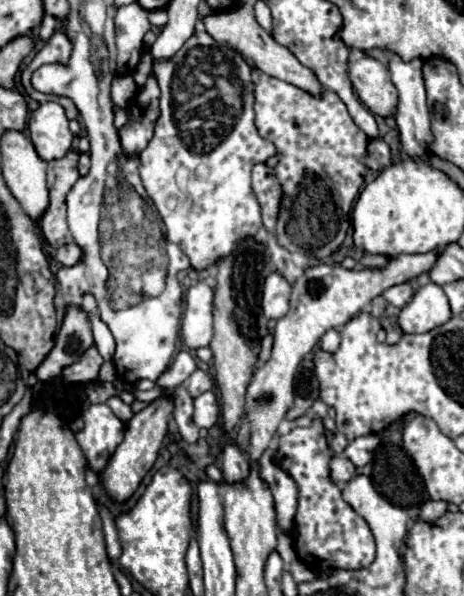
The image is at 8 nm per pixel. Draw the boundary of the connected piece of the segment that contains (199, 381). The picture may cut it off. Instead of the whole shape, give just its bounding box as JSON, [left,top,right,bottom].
[185,369,213,399]

